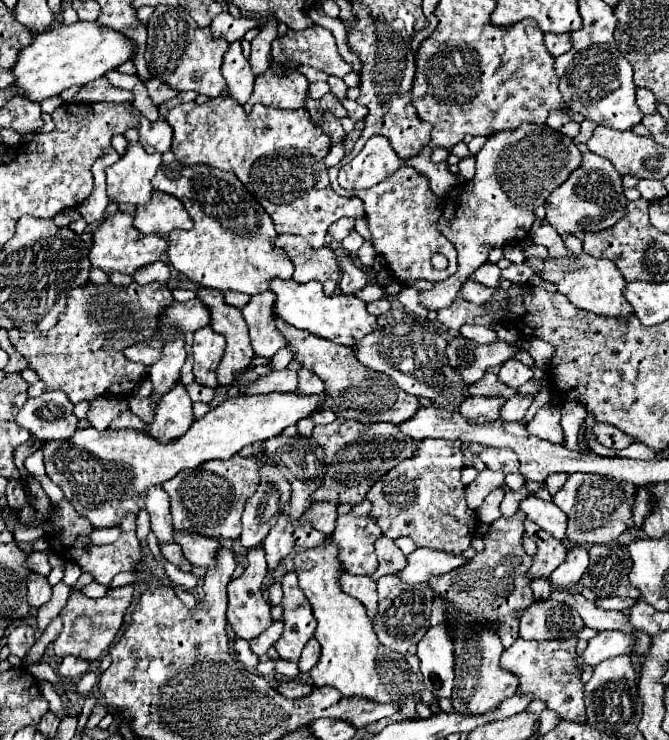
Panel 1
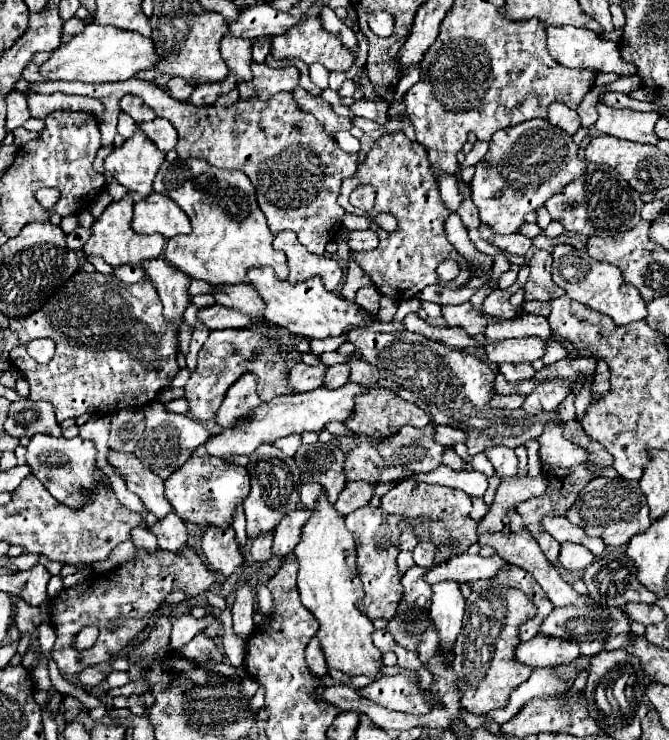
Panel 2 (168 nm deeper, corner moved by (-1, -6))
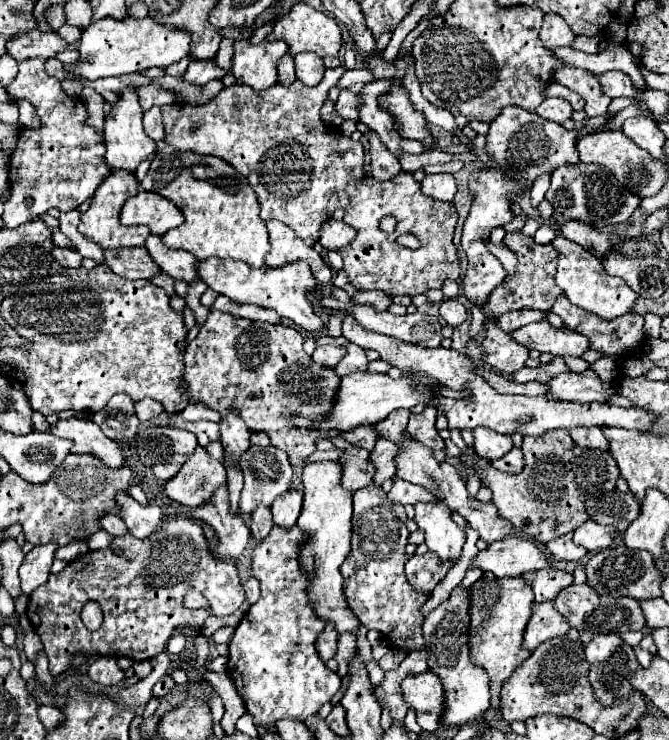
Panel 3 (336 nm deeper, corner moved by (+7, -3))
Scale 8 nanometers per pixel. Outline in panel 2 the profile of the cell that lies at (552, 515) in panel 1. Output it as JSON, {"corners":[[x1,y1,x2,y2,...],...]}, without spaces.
{"corners":[[544,516,542,524,544,524,546,532,550,532,560,544,562,542,574,542,574,544,580,544,580,546,592,550,594,556,602,556,604,554,602,538,588,536,582,528,570,524,570,520,564,518,564,516]]}

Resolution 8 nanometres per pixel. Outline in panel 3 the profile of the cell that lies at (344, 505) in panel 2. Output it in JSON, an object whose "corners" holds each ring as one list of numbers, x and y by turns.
{"corners":[[386,437,378,439,378,443,372,451,372,457,370,457,370,461,376,467,374,485,382,485,386,479,396,475,396,455,398,455,398,451,400,451,398,443,394,443]]}

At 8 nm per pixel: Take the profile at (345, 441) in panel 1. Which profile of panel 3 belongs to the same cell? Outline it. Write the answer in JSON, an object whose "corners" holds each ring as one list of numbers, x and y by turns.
{"corners":[[428,405,422,413,410,417,408,431,412,435,416,435,416,439,420,443,424,443,426,447,430,447,434,451,436,459,444,461,446,459,446,445,444,445,444,439,438,435,434,423,436,423,436,407]]}

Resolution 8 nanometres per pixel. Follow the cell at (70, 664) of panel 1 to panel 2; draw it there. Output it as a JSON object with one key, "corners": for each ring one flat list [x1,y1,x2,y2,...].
{"corners":[[90,666,90,668,84,668,84,672,78,674,78,680,84,686,96,686,100,680,104,680,104,674,102,674,102,670]]}

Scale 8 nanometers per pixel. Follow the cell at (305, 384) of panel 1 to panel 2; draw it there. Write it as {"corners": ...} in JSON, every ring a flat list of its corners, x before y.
{"corners":[[334,364,328,366,328,372,324,374,322,388,338,388,348,382,348,366,346,364]]}

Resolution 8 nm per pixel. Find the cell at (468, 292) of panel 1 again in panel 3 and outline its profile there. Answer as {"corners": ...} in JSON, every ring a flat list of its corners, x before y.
{"corners":[[512,311,512,313,504,313,500,319,498,319,498,325,504,327,504,331,516,331,524,325,530,325,530,323,536,323,536,321,542,321,544,319,544,313,542,311]]}

